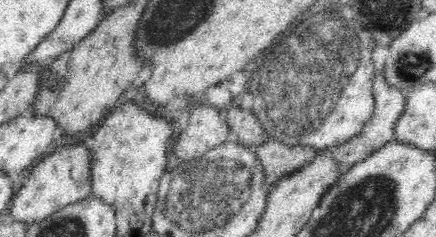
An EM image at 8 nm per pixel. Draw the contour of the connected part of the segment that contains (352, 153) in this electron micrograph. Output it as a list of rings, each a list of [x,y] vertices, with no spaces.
[[[376,72],[372,82],[372,95],[374,100],[374,109],[371,118],[364,124],[363,130],[353,138],[346,140],[344,143],[330,148],[330,156],[343,169],[352,167],[357,162],[365,160],[376,150],[383,148],[387,143],[393,141],[393,129],[395,122],[402,114],[404,109],[404,95],[401,90],[392,89],[385,81],[381,72]]]

